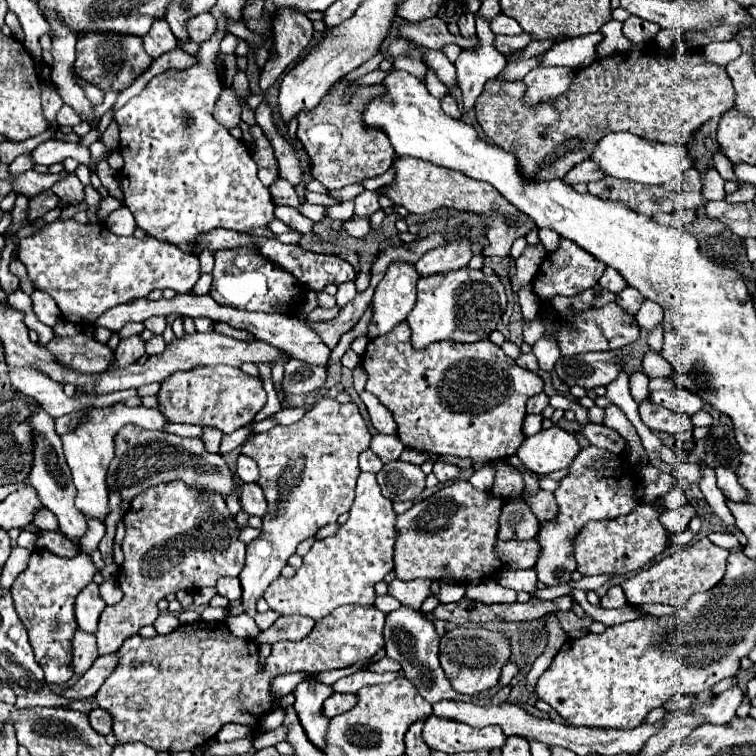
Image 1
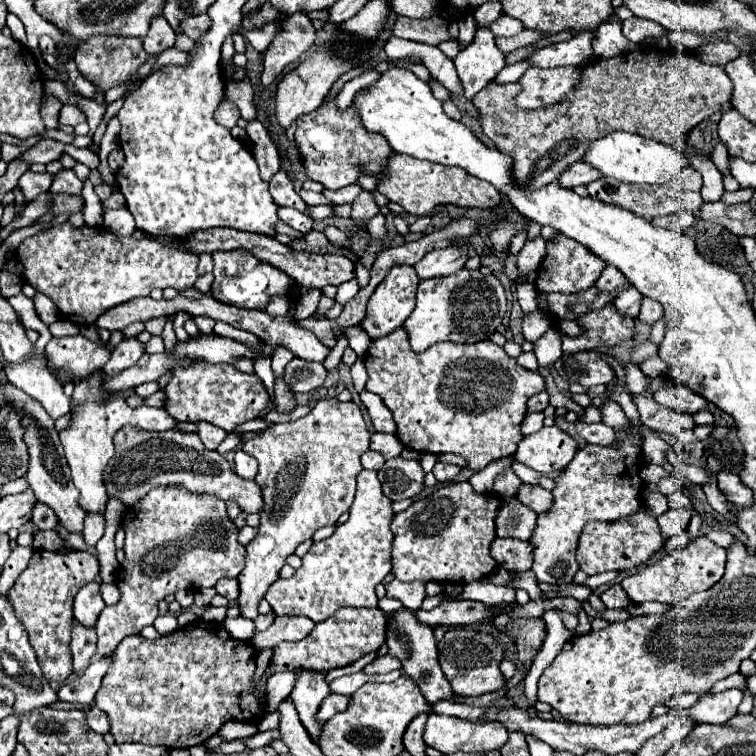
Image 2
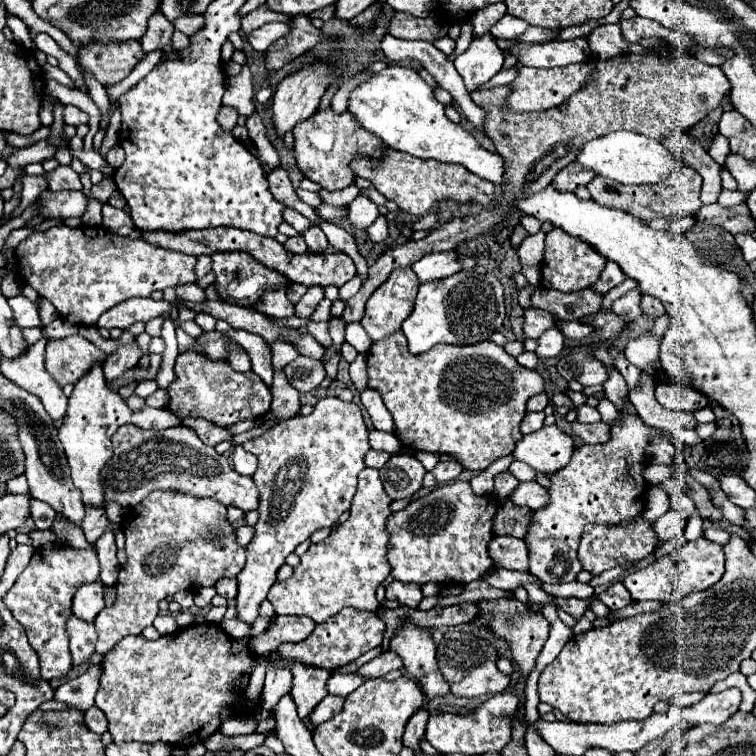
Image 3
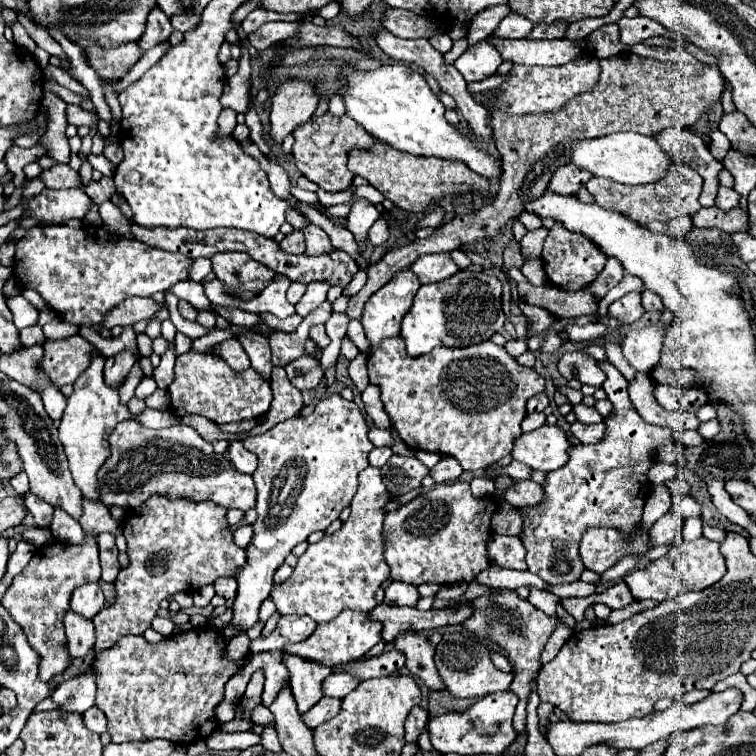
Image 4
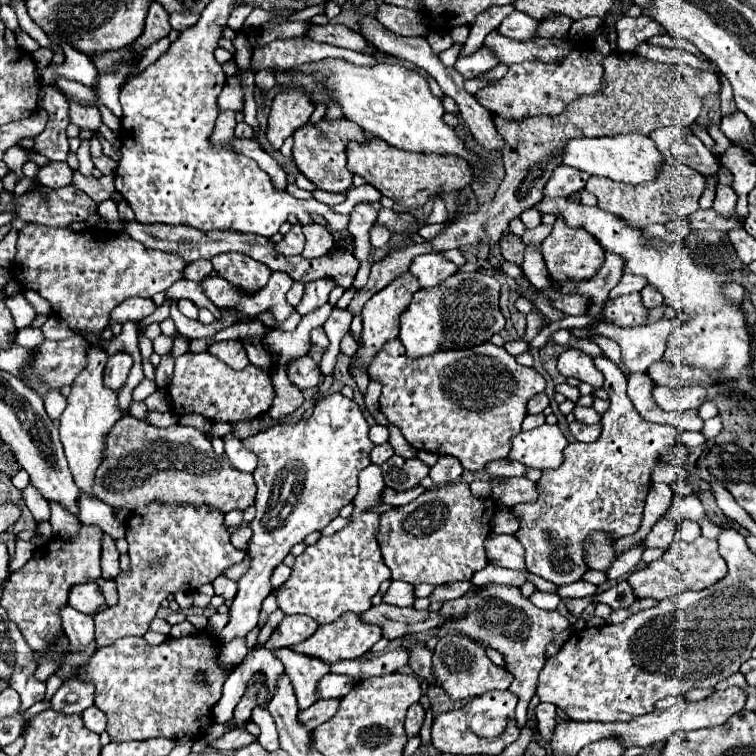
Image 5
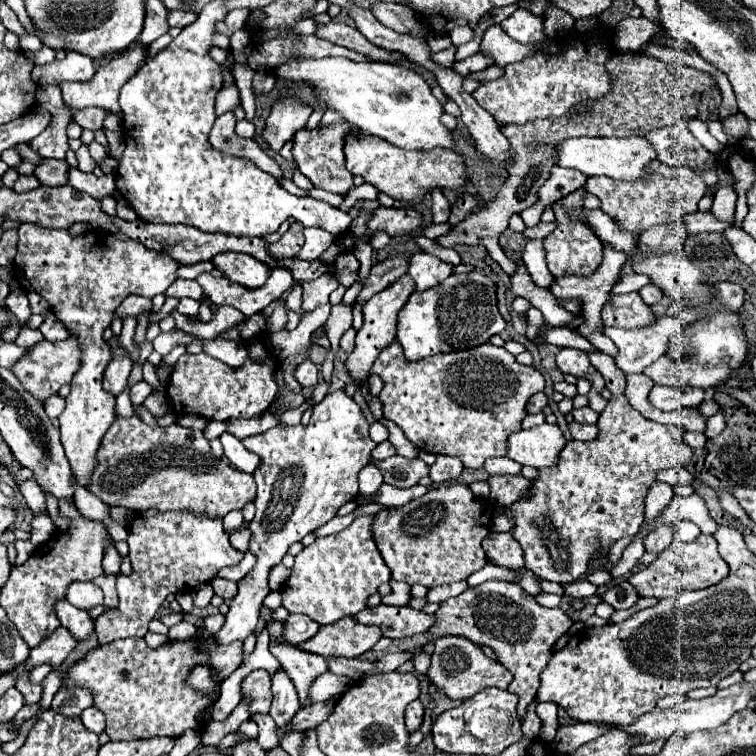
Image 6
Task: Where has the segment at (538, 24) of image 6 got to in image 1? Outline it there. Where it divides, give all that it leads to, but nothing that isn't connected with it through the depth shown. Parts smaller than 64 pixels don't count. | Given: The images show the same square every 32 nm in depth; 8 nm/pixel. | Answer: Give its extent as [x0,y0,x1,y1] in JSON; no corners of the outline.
[490,14,522,34]

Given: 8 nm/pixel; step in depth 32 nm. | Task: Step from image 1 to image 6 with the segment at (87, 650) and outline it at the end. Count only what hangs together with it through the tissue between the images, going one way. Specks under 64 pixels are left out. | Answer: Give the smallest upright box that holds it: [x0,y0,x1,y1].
[56,600,94,642]

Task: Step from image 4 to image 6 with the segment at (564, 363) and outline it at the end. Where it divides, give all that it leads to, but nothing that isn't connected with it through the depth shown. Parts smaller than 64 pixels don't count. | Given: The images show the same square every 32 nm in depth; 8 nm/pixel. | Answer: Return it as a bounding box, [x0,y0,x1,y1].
[556,348,604,396]

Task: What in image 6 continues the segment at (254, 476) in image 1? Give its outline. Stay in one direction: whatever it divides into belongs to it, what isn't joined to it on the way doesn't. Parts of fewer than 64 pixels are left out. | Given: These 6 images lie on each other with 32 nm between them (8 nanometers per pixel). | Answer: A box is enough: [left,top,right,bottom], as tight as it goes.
[220,432,260,474]

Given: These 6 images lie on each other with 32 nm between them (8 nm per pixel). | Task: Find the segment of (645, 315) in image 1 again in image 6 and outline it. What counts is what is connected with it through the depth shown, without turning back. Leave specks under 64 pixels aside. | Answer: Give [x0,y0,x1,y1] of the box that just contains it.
[640,284,662,306]

